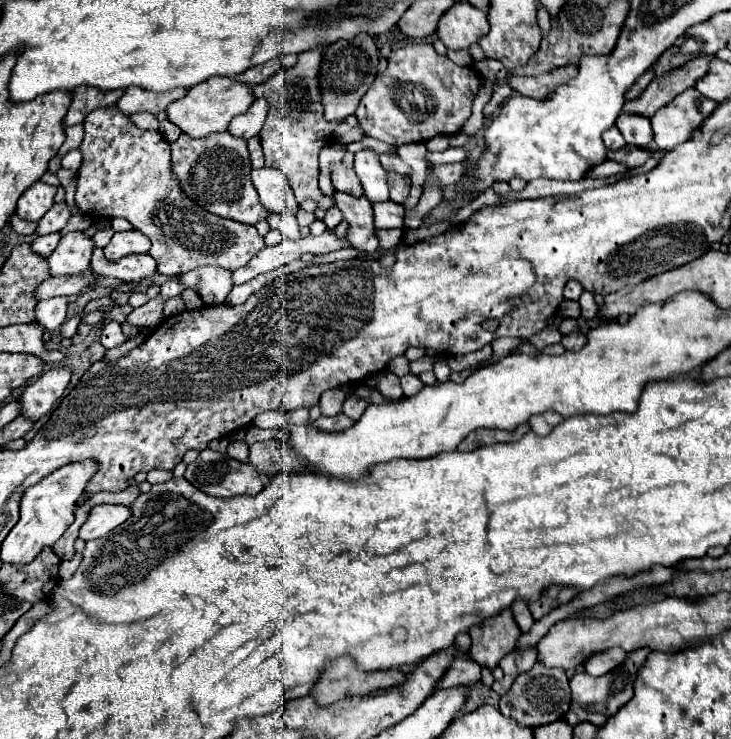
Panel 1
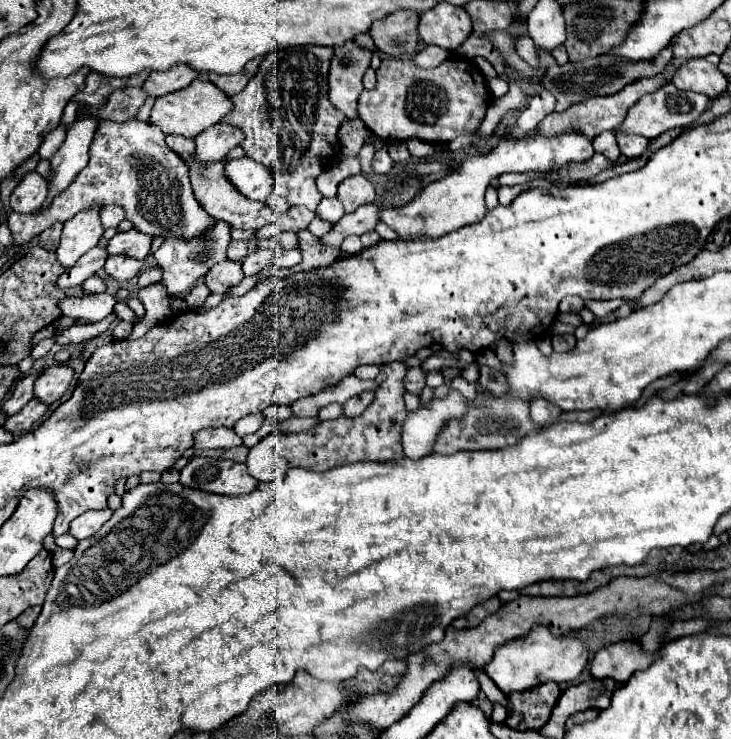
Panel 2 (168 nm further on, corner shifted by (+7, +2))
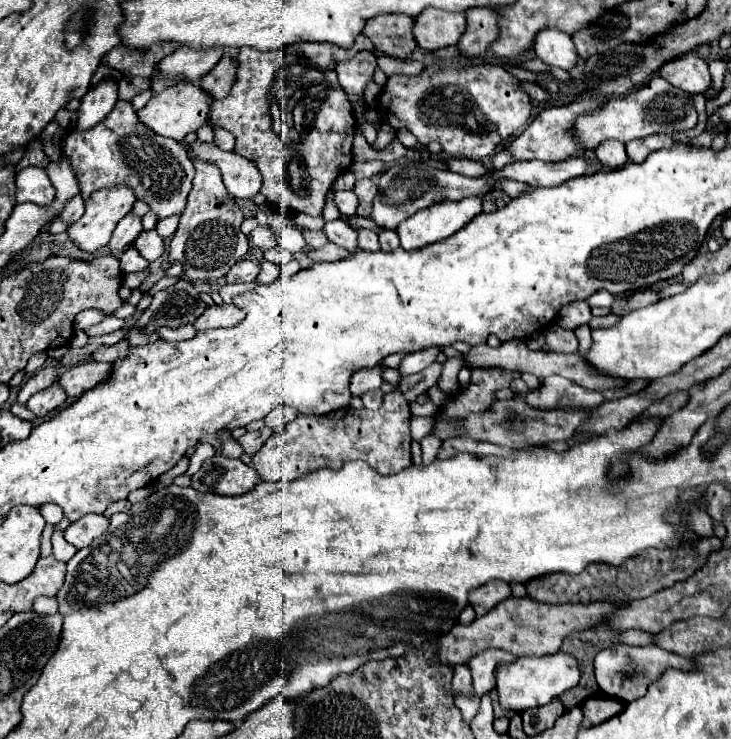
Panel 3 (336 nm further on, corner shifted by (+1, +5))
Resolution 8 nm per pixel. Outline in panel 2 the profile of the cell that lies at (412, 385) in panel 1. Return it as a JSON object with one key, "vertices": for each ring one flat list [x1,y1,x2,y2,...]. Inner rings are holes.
{"vertices":[[412,367,406,371,406,377,404,377,404,387,408,393,414,393,418,395,424,387,426,387,426,379,424,379,424,371,420,367]]}

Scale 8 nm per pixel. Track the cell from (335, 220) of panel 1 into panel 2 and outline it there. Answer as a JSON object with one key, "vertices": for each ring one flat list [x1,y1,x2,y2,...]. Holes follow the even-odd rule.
{"vertices":[[322,199,318,209,316,209,316,215,324,221,336,223,344,215,344,209,342,209,342,203,338,199]]}

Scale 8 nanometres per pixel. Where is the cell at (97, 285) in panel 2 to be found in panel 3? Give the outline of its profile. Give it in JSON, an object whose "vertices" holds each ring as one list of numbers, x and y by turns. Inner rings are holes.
{"vertices":[[76,194,68,204,64,204,64,210,60,212,60,218,66,220,68,224,74,224,82,214,84,214,84,198,80,194]]}

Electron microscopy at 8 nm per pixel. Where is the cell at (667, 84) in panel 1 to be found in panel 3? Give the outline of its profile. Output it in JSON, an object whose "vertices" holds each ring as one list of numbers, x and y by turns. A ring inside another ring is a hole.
{"vertices":[[582,98,582,100,574,100,566,106,550,106,546,110,542,110,534,122,528,124,528,128,508,146,510,152,512,152,512,158,514,160,542,160,542,162,560,162,560,160,566,160,570,156,576,156,580,154,580,146,576,144,576,140,572,140,570,136,570,128,576,120,578,114,584,114,588,110,596,110,598,104,596,100,588,100,588,98]]}

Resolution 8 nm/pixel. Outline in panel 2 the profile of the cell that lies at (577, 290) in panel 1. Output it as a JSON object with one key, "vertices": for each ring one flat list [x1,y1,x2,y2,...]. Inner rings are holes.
{"vertices":[[566,297,560,301,560,311,574,311,578,313,584,307,584,301,580,297]]}

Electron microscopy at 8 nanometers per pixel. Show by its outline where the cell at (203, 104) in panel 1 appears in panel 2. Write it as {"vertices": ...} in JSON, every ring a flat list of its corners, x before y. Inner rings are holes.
{"vertices":[[194,79,188,87,168,93,164,97,158,97,152,107,150,123,160,127,164,133,174,133,174,135,194,139,204,129,220,123,224,119,224,115,230,113,230,107,234,107,232,99,224,91,218,91,218,87,214,87,214,83,204,81,204,79]]}

